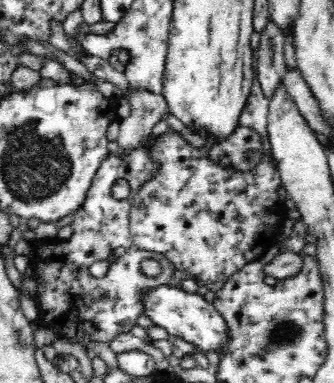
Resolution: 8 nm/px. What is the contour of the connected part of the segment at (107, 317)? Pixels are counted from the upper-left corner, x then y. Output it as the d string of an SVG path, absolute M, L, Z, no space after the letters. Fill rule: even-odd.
M142 147L130 150L125 156L110 154L102 160L100 168L96 170L93 176L92 184L88 188L84 204L74 212L74 220L72 220L72 236L67 240L55 237L50 240L36 239L35 237L27 236L31 250L34 253L32 258L29 258L29 264L34 266L34 276L36 280L36 302L39 308L39 315L36 318L40 328L52 328L55 337L64 342L78 342L88 348L88 342L110 342L114 336L122 334L122 332L130 332L136 326L136 320L140 316L144 316L145 306L143 296L153 288L168 285L170 287L180 288L178 279L174 276L174 265L171 260L164 256L161 252L143 251L140 252L135 246L129 233L129 215L132 210L134 193L144 183L152 180L159 171L159 162L155 161L149 155L149 151ZM125 179L129 182L131 192L125 199L116 199L112 195L112 186L119 180ZM116 248L126 248L127 252L121 258L114 257ZM98 260L109 261L110 266L107 270L107 275L101 278L96 278L90 274L90 266ZM144 260L156 260L161 267L161 273L155 277L146 276L140 270L140 264Z

